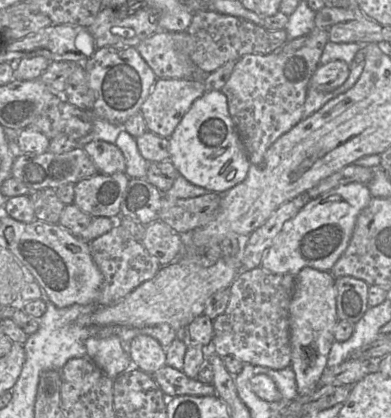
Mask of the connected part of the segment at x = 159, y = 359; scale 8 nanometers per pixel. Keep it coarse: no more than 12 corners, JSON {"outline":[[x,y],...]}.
{"outline":[[149,335],[129,344],[132,363],[148,374],[166,365],[166,348]]}

